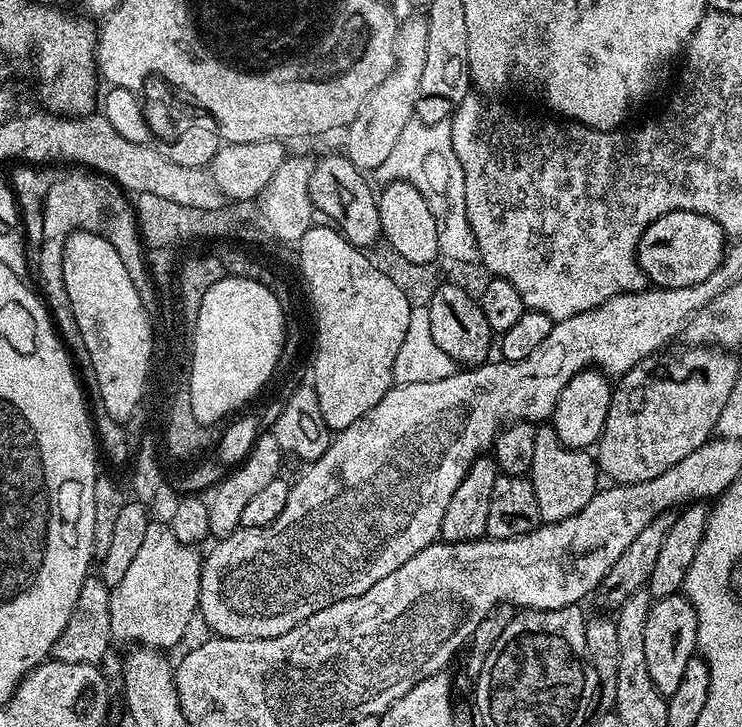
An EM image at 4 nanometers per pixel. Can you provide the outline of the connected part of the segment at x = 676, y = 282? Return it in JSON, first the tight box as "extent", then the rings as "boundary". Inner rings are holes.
{"extent":[636,212,726,288],"boundary":[[[667,212],[662,218],[652,220],[636,247],[636,260],[645,277],[657,288],[693,288],[698,282],[706,282],[706,278],[718,270],[726,251],[724,228],[718,221],[716,216],[697,212]]]}

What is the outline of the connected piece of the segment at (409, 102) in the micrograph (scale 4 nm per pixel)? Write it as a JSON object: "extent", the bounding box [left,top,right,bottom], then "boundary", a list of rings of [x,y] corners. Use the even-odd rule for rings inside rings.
{"extent":[343,14,426,170],"boundary":[[[412,14],[396,25],[394,38],[394,66],[392,73],[381,80],[380,85],[372,91],[370,98],[358,110],[358,114],[348,124],[348,137],[343,151],[354,167],[361,170],[375,170],[386,162],[402,126],[406,126],[416,115],[418,102],[418,82],[422,82],[422,70],[426,66],[426,20],[423,15]]]}

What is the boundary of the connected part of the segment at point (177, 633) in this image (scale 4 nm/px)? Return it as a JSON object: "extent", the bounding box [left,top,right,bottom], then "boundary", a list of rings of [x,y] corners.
{"extent":[110,522,202,650],"boundary":[[[150,522],[146,526],[146,535],[134,563],[126,570],[122,582],[111,589],[110,598],[110,630],[113,641],[128,644],[127,646],[143,646],[157,650],[169,650],[188,632],[188,623],[192,616],[197,615],[200,606],[200,570],[202,567],[201,553],[196,553],[195,547],[180,544],[174,538],[171,527],[167,523]]]}

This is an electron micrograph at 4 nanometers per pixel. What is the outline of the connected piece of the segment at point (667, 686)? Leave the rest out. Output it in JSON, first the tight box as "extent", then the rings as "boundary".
{"extent":[646,594,698,698],"boundary":[[[677,594],[655,601],[646,618],[646,664],[650,670],[650,680],[665,698],[672,696],[686,674],[686,662],[697,655],[696,634],[698,618],[687,595]]]}

